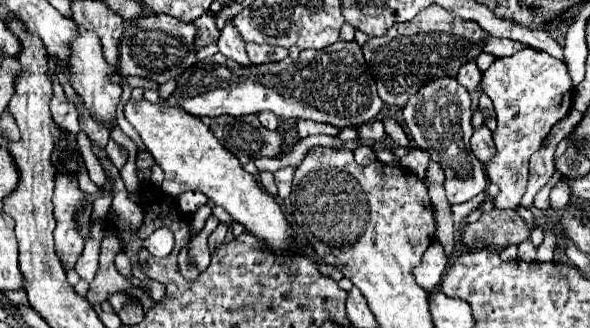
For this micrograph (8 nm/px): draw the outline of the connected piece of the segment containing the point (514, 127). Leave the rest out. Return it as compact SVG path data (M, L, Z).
M523 49L511 57L497 59L487 71L483 71L481 87L493 101L497 115L497 129L493 131L497 155L485 165L489 181L501 189L493 203L497 209L517 209L529 181L529 157L539 151L553 125L571 111L571 77L567 65L549 53Z

